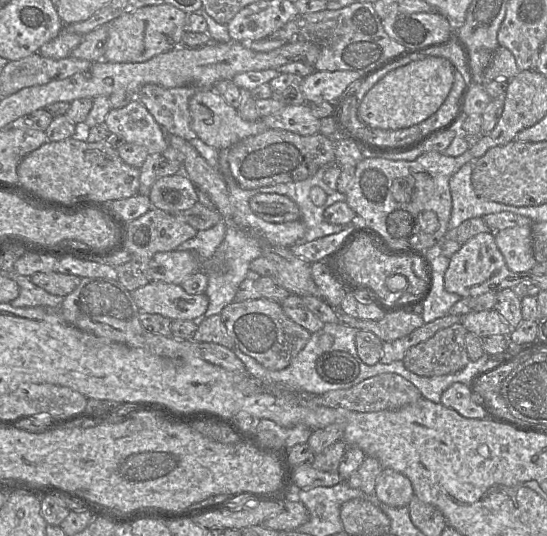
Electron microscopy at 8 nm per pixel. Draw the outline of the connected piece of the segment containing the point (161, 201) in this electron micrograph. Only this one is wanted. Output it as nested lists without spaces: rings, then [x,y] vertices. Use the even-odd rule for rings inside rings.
[[[181,170],[171,176],[158,177],[148,193],[152,207],[173,214],[191,208],[198,200],[196,187]]]

